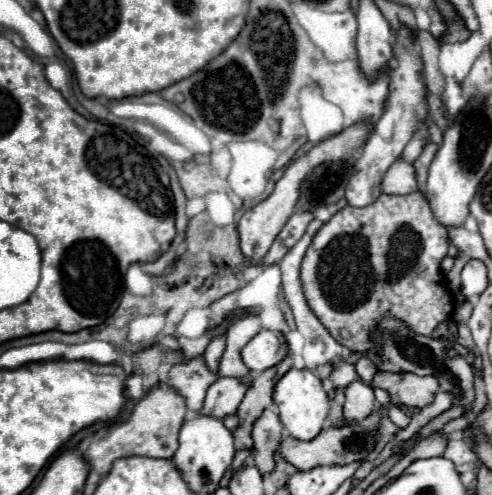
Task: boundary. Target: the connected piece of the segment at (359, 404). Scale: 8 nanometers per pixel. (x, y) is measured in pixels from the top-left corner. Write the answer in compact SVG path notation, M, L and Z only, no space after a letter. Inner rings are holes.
M354 380L346 388L346 402L344 402L344 418L346 420L362 420L366 418L376 406L376 398L370 386L362 380Z

